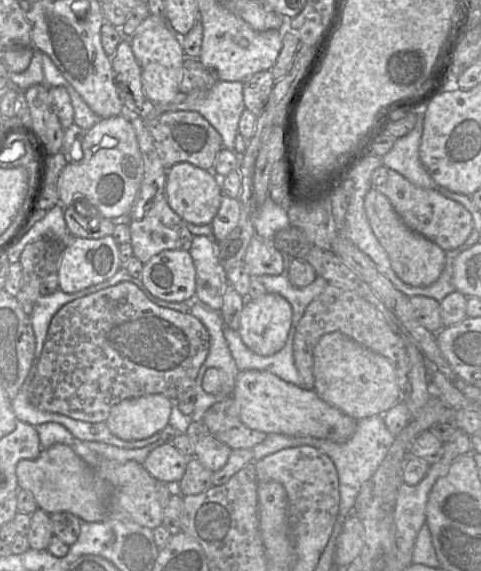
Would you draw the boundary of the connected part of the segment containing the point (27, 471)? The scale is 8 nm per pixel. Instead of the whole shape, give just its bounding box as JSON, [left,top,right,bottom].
[16,443,107,522]

